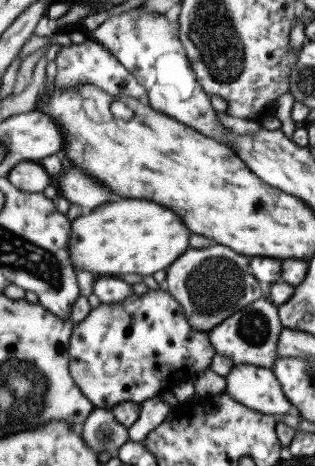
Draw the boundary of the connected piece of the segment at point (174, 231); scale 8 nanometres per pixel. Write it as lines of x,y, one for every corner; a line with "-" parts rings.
118,200
70,219
68,251
72,267
96,276
154,274
166,269
188,248
190,232
172,212
148,200

